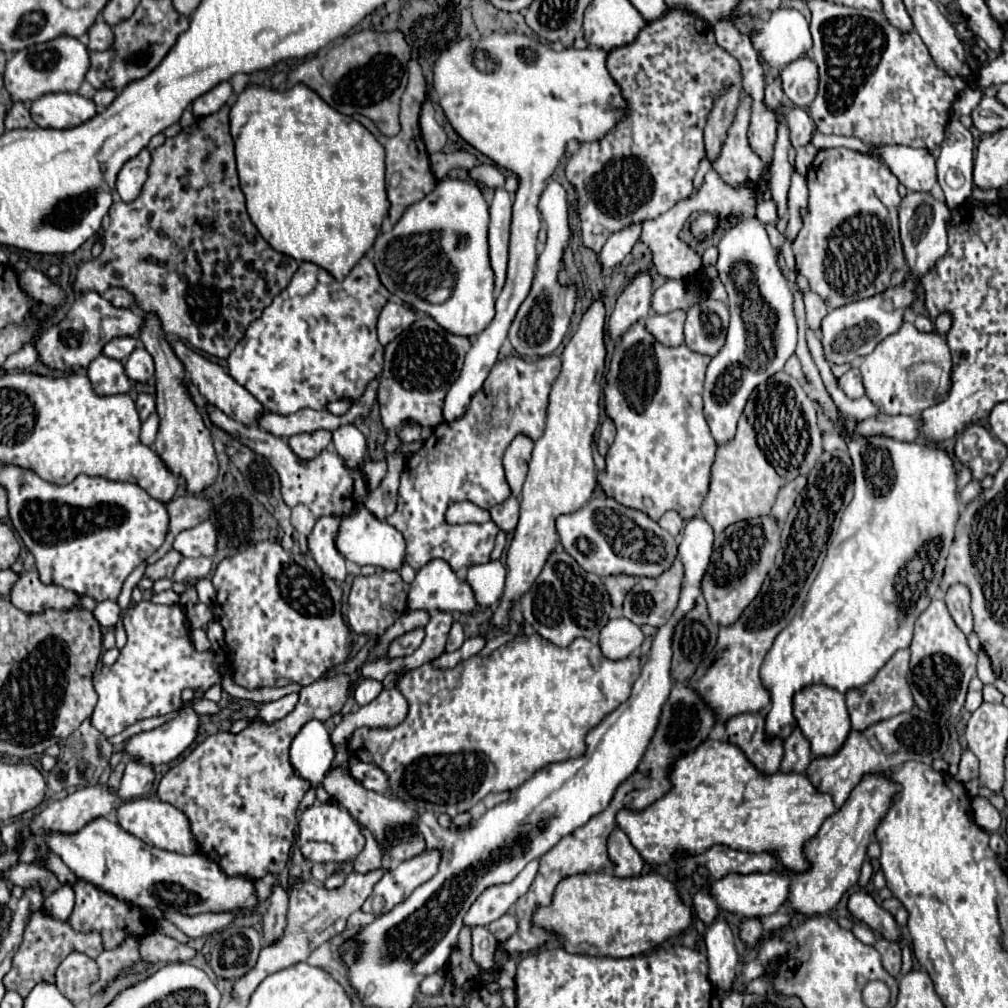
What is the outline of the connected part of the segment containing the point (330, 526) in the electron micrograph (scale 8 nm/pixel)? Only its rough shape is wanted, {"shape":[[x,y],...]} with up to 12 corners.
{"shape":[[320,517],[308,535],[308,549],[320,571],[342,583],[346,559],[334,539],[336,517]]}

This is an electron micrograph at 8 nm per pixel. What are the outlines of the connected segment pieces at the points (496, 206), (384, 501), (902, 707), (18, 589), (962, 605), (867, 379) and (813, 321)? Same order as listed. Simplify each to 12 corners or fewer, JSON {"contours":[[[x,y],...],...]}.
{"contours":[[[498,187],[490,205],[494,293],[506,281],[512,201]],[[422,441],[404,443],[390,455],[388,475],[364,503],[380,521],[396,511],[404,453]],[[908,649],[846,693],[854,731],[914,707]],[[34,567],[18,573],[10,599],[26,613],[80,603],[74,591],[44,585]],[[950,585],[944,597],[956,625],[970,635],[970,591]],[[904,321],[860,363],[868,399],[918,415],[948,397],[952,355]],[[798,275],[798,287],[804,293],[806,325],[820,331],[820,321],[828,313],[828,305],[808,289]]]}

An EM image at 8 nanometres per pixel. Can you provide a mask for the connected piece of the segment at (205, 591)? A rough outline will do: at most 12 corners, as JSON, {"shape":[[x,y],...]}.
{"shape":[[210,579],[196,583],[198,601],[212,605],[216,591]]}

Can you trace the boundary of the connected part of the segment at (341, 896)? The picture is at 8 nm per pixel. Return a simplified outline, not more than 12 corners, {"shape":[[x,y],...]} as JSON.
{"shape":[[386,869],[350,873],[340,889],[296,879],[282,941],[234,981],[248,999],[260,981],[306,961],[338,935]]}

